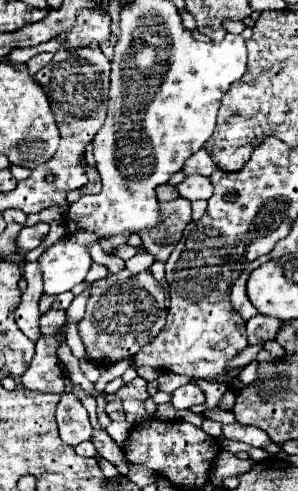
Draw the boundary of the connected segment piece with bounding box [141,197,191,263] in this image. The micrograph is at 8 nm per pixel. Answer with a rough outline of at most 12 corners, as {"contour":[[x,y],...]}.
{"contour":[[191,201],[161,203],[161,225],[143,249],[167,261],[191,223]]}

